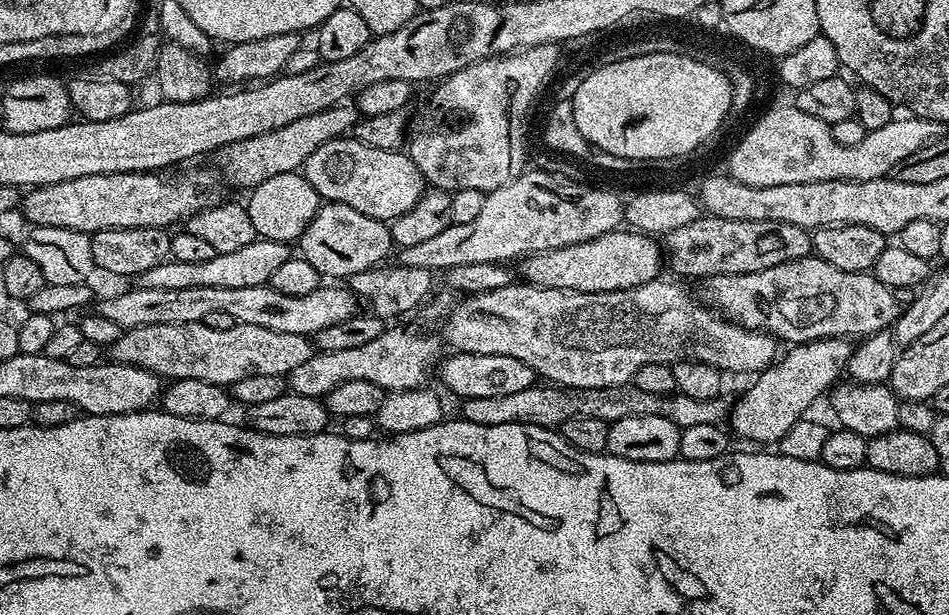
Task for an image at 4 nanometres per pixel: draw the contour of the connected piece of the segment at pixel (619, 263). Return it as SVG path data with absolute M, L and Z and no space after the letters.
M635 230L607 232L590 242L562 246L549 252L523 257L518 267L525 281L539 288L561 288L579 292L613 292L642 286L661 275L662 248L653 237Z

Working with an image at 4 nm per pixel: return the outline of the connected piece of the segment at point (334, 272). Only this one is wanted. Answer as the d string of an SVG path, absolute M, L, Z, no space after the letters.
M324 202L321 203L314 222L310 222L310 226L306 226L306 230L300 235L298 247L299 255L310 262L310 266L314 266L321 277L347 278L362 274L362 270L383 265L389 259L394 245L391 227L385 221L370 218L362 214L362 210L354 210L354 206Z

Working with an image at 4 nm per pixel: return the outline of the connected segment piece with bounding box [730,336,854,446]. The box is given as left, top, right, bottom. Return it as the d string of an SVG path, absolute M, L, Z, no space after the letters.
M842 336L789 347L789 352L785 356L783 353L775 363L759 373L753 379L756 381L741 394L740 401L731 405L731 431L753 440L756 446L775 445L784 437L786 430L794 426L794 422L809 415L808 407L845 375L853 347L853 341Z

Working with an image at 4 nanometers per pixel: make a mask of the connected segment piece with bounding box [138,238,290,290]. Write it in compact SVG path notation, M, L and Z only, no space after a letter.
M258 238L254 242L250 242L250 246L242 246L233 252L217 252L214 258L210 258L206 262L178 262L169 258L163 264L143 272L138 278L138 284L139 287L153 288L154 290L183 290L186 286L262 286L269 283L274 270L278 270L278 266L282 266L282 262L286 262L290 258L290 251L288 252L288 250L290 250L288 244L283 244L277 240L262 240Z

